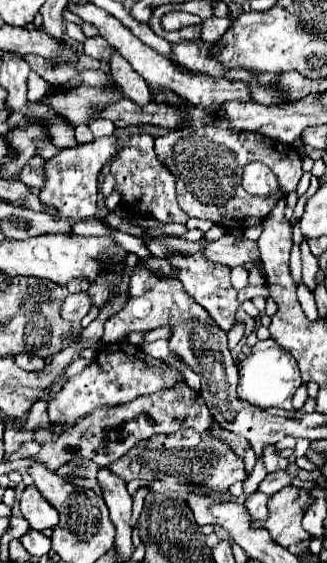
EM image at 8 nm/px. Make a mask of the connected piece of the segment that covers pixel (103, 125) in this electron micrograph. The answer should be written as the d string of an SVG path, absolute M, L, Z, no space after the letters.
M98 119L90 129L92 129L94 137L98 139L98 137L104 137L104 135L112 135L116 127L114 127L114 123L108 121L108 119Z

